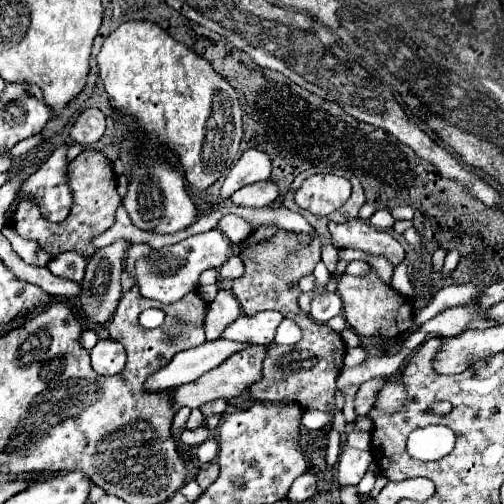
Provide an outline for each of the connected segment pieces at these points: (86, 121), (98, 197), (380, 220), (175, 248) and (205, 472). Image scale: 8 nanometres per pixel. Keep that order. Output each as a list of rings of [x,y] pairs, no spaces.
[[[88,109],[72,125],[70,137],[80,145],[92,145],[102,139],[104,131],[106,131],[106,115],[100,109]]]
[[[96,149],[82,151],[74,161],[70,161],[68,173],[70,173],[70,189],[74,195],[74,205],[70,217],[64,223],[56,225],[46,221],[40,215],[38,207],[32,201],[24,199],[18,203],[18,209],[12,217],[12,225],[22,237],[40,241],[40,246],[50,254],[51,258],[65,251],[77,251],[88,260],[96,251],[92,239],[112,227],[116,209],[120,207],[122,199],[116,191],[116,175],[112,169],[112,161]]]
[[[380,209],[380,211],[376,211],[376,213],[370,217],[370,225],[376,227],[376,229],[380,229],[380,231],[386,231],[386,229],[390,229],[390,227],[394,225],[394,219],[392,219],[390,211]]]
[[[212,229],[206,233],[192,235],[182,239],[180,243],[166,245],[162,249],[152,249],[148,257],[140,257],[136,261],[136,283],[142,297],[156,299],[160,303],[176,303],[186,293],[198,289],[198,277],[204,269],[218,269],[230,257],[230,241],[222,231]]]
[[[210,463],[208,467],[204,467],[204,469],[200,471],[200,475],[196,477],[196,481],[198,481],[198,485],[200,485],[202,489],[208,489],[208,487],[216,481],[216,477],[218,477],[218,465],[216,465],[216,463]]]

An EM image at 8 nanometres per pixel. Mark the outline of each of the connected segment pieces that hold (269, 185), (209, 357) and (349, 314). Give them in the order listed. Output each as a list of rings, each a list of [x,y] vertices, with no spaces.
[[[260,181],[260,183],[254,183],[254,185],[238,189],[230,199],[232,199],[234,205],[240,205],[240,207],[262,209],[262,207],[268,207],[276,197],[278,197],[276,183]]]
[[[216,339],[216,341],[206,341],[194,349],[180,351],[166,367],[162,367],[152,377],[148,377],[148,381],[144,381],[144,391],[162,393],[164,389],[170,387],[174,389],[178,385],[192,383],[244,347],[248,347],[248,343]]]
[[[374,269],[366,277],[344,275],[338,283],[338,293],[344,301],[344,317],[354,333],[358,333],[360,337],[380,337],[380,333],[386,337],[398,337],[410,329],[414,313],[412,301],[382,283]]]

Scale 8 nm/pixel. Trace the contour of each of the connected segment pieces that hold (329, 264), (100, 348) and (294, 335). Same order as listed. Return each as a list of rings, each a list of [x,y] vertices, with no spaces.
[[[325,245],[324,247],[322,247],[321,258],[328,271],[331,274],[334,274],[339,261],[338,250],[332,245]]]
[[[102,339],[96,343],[96,347],[90,351],[92,357],[92,369],[98,375],[116,375],[124,369],[126,363],[126,351],[118,341]]]
[[[284,319],[282,321],[282,325],[278,327],[278,331],[276,331],[276,343],[280,343],[280,345],[294,345],[294,343],[298,343],[302,339],[302,331],[300,331],[300,327],[294,323],[294,321],[290,321],[290,319]]]

